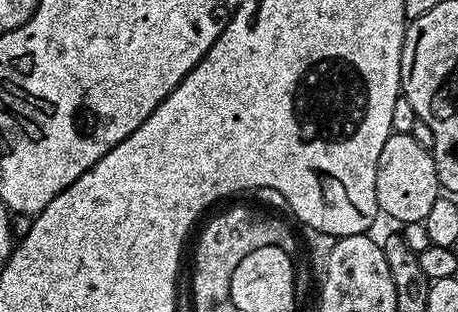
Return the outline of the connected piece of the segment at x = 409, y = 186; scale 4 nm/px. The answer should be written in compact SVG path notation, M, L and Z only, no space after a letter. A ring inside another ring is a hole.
M390 133L383 151L379 151L379 163L375 171L375 195L382 214L394 217L400 223L424 222L427 211L439 196L437 172L430 150L425 149L412 133Z

